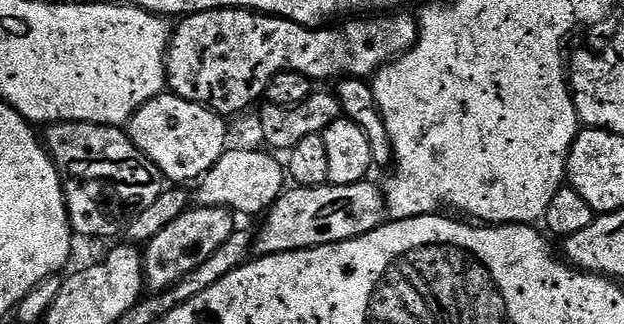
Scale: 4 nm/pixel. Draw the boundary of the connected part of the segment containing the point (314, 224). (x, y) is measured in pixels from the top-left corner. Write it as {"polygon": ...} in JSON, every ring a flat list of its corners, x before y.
{"polygon":[[366,179,354,185,321,185,303,189,290,188,282,192,277,202,264,214,265,222,261,225,261,234,255,237,255,249,258,254,290,253,296,249,313,249,317,245,330,245,347,239,355,239,359,235,367,235,375,231,387,220,385,211,385,195,380,184,372,185,372,180]]}

